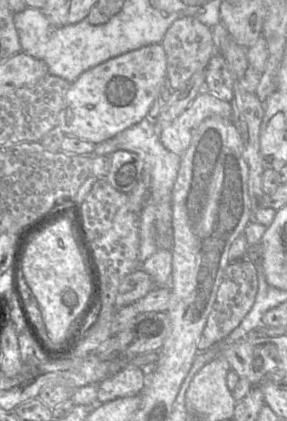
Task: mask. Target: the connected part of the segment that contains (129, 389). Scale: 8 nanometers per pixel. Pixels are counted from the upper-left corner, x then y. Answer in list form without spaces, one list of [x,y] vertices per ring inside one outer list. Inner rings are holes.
[[[128,367],[97,384],[97,403],[140,394],[146,385],[146,375],[139,367]]]

